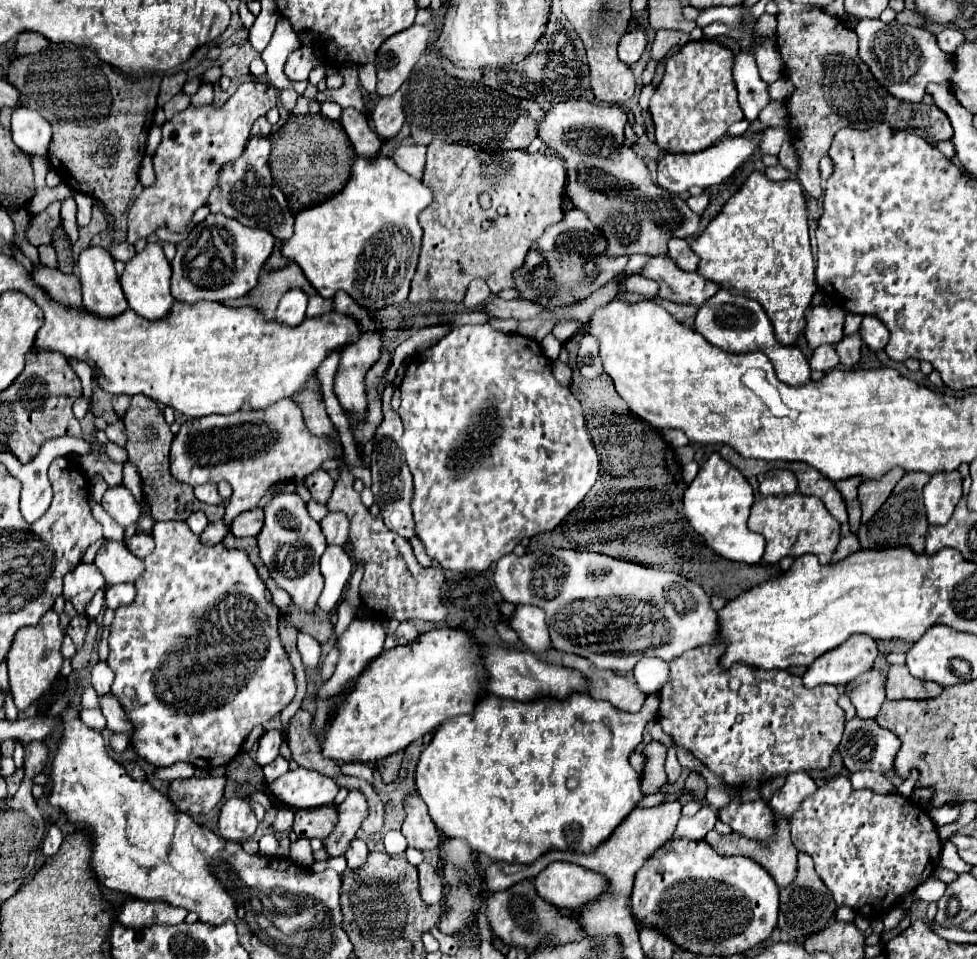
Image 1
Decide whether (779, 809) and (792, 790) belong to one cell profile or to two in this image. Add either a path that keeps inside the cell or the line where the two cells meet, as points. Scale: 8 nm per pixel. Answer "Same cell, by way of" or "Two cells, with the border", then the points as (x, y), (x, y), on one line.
Same cell, by way of (781, 805), (786, 803)

